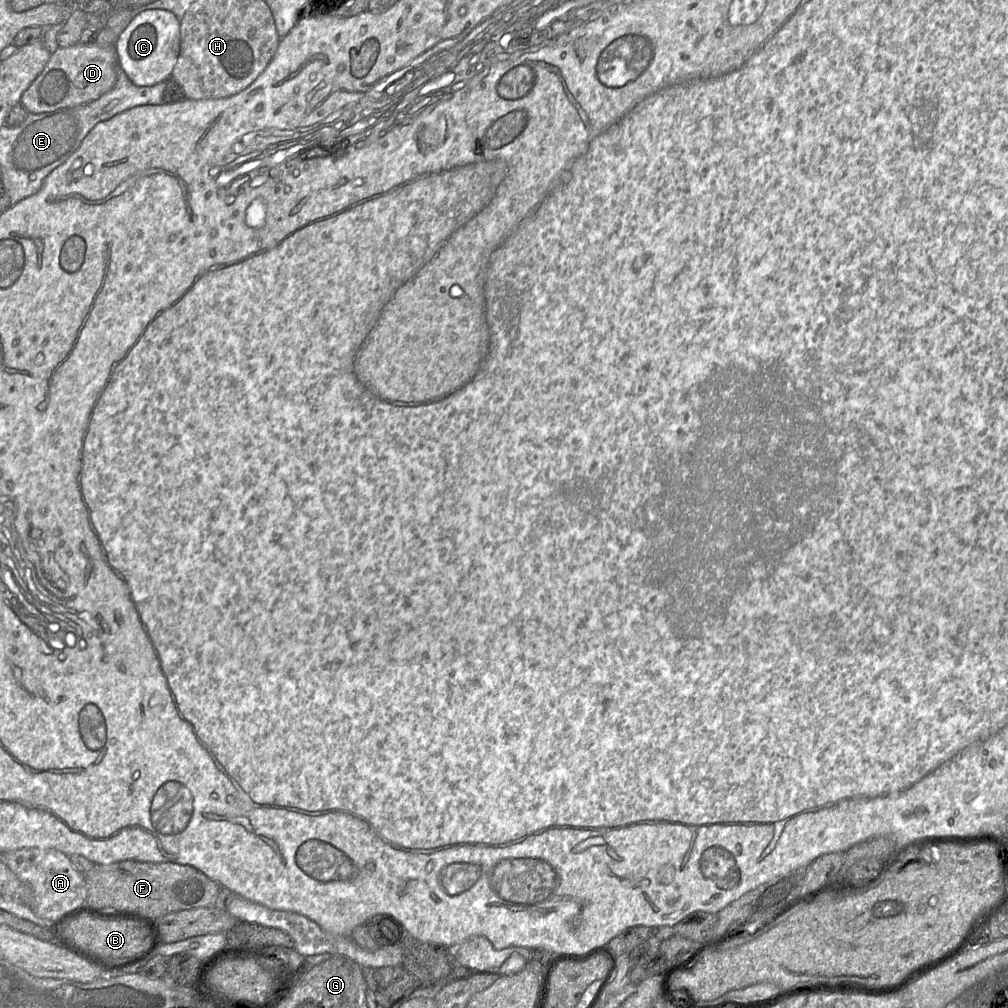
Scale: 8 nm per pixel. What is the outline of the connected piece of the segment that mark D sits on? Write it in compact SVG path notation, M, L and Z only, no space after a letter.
M94 43L58 49L39 76L21 96L20 103L30 114L51 112L60 108L89 103L109 92L116 82L117 57L114 46L100 47Z

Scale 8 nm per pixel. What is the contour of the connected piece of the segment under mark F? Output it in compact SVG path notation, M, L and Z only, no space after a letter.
M124 860L111 864L94 864L90 871L82 874L87 887L86 904L95 907L130 911L146 916L149 919L160 919L167 914L182 910L213 907L220 889L219 884L196 868L170 862L150 863Z

